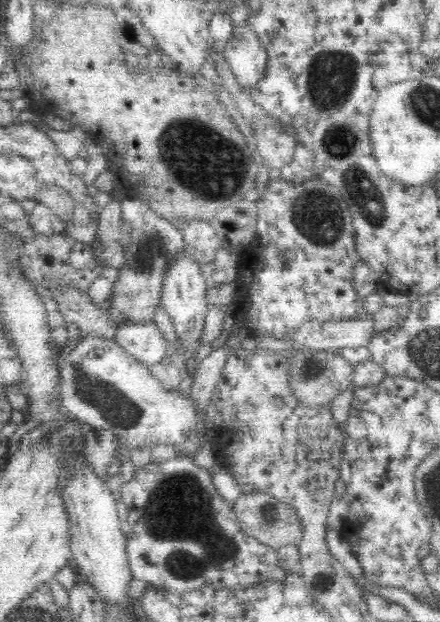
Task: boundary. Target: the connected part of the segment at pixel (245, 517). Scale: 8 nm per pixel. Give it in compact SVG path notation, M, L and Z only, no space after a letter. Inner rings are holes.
M262 492L243 494L232 506L242 531L255 537L264 545L277 550L286 544L298 547L302 541L303 526L297 516L297 511L288 504L275 499L272 495Z

